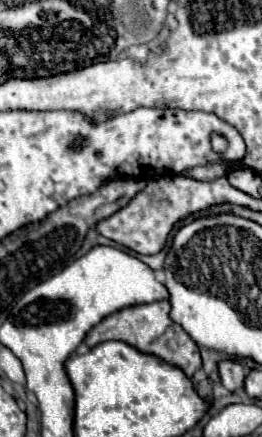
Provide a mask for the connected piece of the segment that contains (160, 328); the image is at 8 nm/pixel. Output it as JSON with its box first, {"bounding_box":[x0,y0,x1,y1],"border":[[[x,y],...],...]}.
{"bounding_box":[85,300,201,380],"border":[[[169,300],[119,310],[115,314],[111,314],[111,316],[103,318],[97,326],[93,326],[93,330],[89,330],[89,334],[85,338],[85,344],[89,348],[93,348],[93,346],[97,346],[101,342],[107,342],[107,340],[121,340],[121,342],[137,348],[139,352],[153,354],[153,356],[161,358],[167,364],[181,368],[185,372],[185,376],[189,380],[193,380],[193,376],[201,370],[199,346],[191,340],[189,334],[185,334],[185,330],[179,324],[175,324],[169,318],[169,310],[171,310]]]}

